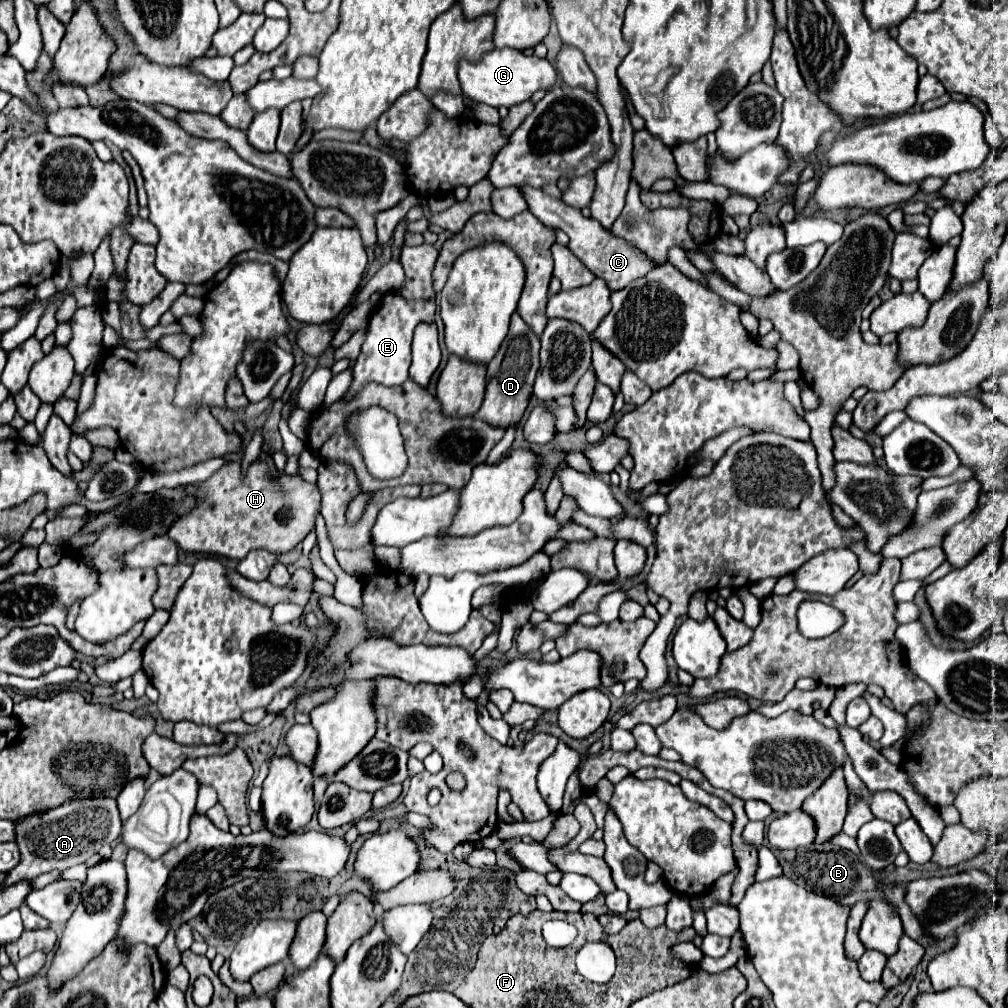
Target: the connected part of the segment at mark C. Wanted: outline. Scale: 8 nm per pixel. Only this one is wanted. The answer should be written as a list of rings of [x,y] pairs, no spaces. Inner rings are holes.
[[[521,186],[521,190],[525,192],[525,200],[527,204],[531,204],[531,212],[545,224],[551,228],[559,228],[569,236],[569,250],[587,266],[591,268],[591,272],[599,278],[603,278],[607,282],[607,286],[611,290],[619,290],[625,288],[631,280],[637,280],[641,276],[645,276],[649,270],[655,268],[655,262],[643,254],[639,248],[635,248],[631,242],[615,236],[611,230],[603,228],[597,220],[593,218],[585,218],[581,214],[581,210],[571,208],[569,204],[563,204],[563,200],[557,200],[553,196],[547,196],[543,190],[539,188],[531,188],[531,186]]]

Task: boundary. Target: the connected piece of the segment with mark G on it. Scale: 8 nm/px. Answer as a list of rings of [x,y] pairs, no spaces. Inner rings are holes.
[[[501,48],[491,50],[487,56],[483,56],[481,62],[471,64],[461,60],[459,64],[459,82],[463,92],[475,100],[485,102],[495,108],[499,106],[515,106],[519,102],[529,100],[537,90],[549,90],[557,82],[557,70],[547,58],[537,58],[533,54],[525,54],[521,50],[513,48]]]

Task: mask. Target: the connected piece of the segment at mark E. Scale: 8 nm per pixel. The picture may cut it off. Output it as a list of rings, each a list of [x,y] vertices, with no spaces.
[[[433,244],[421,246],[403,246],[401,264],[405,268],[407,282],[395,294],[403,296],[407,302],[389,302],[389,294],[383,296],[381,306],[375,310],[375,318],[369,322],[369,334],[361,346],[361,354],[353,366],[353,384],[345,398],[351,398],[365,382],[379,382],[385,386],[395,386],[407,380],[409,366],[411,366],[411,338],[413,330],[419,322],[433,322],[435,320],[435,290],[431,280],[431,268],[435,264],[437,248]]]

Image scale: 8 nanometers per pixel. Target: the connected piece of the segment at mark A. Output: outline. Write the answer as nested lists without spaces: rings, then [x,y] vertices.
[[[87,798],[87,800],[71,800],[57,808],[51,808],[43,816],[27,818],[19,824],[17,844],[23,852],[23,860],[15,866],[3,886],[11,886],[17,880],[31,880],[43,872],[51,870],[67,870],[75,864],[87,862],[93,854],[99,852],[103,844],[111,844],[119,838],[121,818],[117,810],[117,802],[113,798]]]

